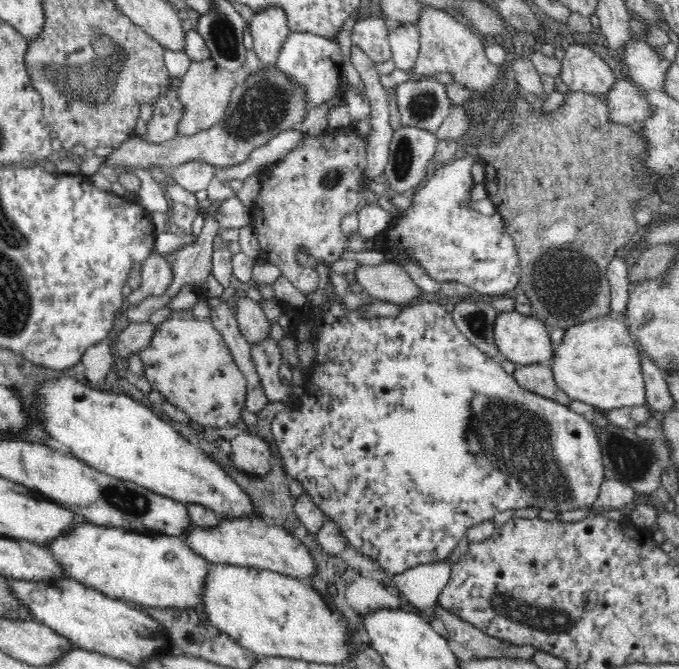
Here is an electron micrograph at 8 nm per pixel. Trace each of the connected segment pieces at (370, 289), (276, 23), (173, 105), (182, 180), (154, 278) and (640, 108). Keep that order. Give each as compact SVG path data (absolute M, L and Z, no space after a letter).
M396 263L361 265L352 276L363 286L366 293L383 301L400 306L422 298L422 289L412 281L404 267Z
M266 7L264 12L254 14L249 21L249 27L253 38L253 49L259 58L259 64L262 62L263 66L276 67L277 58L281 51L284 41L291 34L289 25L287 24L286 12L282 7Z
M170 77L170 90L166 92L164 96L161 96L156 104L151 104L152 117L146 123L147 130L144 137L146 140L150 142L163 142L172 140L172 138L176 138L176 136L179 135L178 122L180 122L180 118L182 118L182 114L184 114L184 103L182 103L179 98L179 87L181 83L182 79L180 79L180 77Z
M192 160L172 168L172 180L190 192L206 190L217 169L210 163Z
M152 252L141 265L140 288L134 288L127 298L132 305L147 296L162 296L173 281L173 272L165 254Z
M624 78L616 81L606 94L607 102L604 105L608 111L608 120L624 124L646 120L650 116L650 110L647 110L638 88Z

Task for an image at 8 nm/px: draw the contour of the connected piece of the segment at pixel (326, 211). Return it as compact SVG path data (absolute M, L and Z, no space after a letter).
M352 132L306 136L304 148L274 164L270 172L260 178L260 196L252 210L252 229L258 237L262 256L277 266L281 276L286 276L302 293L318 288L319 275L314 268L300 265L295 257L298 250L303 248L332 266L349 246L341 222L344 215L363 204L360 188L364 185L367 148L368 140Z

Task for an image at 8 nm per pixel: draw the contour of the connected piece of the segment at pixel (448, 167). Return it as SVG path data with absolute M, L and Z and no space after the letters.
M456 156L455 159L442 164L430 178L424 179L409 196L412 200L411 208L401 212L389 230L379 238L387 246L395 245L401 256L415 260L432 280L436 282L460 282L481 294L494 297L503 295L508 290L518 286L520 277L520 263L518 253L514 248L514 239L509 236L504 227L505 222L500 214L486 216L470 206L460 206L460 202L470 201L470 190L475 185L472 179L472 156Z

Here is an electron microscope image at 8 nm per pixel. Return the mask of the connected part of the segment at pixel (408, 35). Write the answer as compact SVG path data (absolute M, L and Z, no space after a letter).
M392 24L389 27L391 58L395 68L412 70L420 48L420 34L416 25Z

